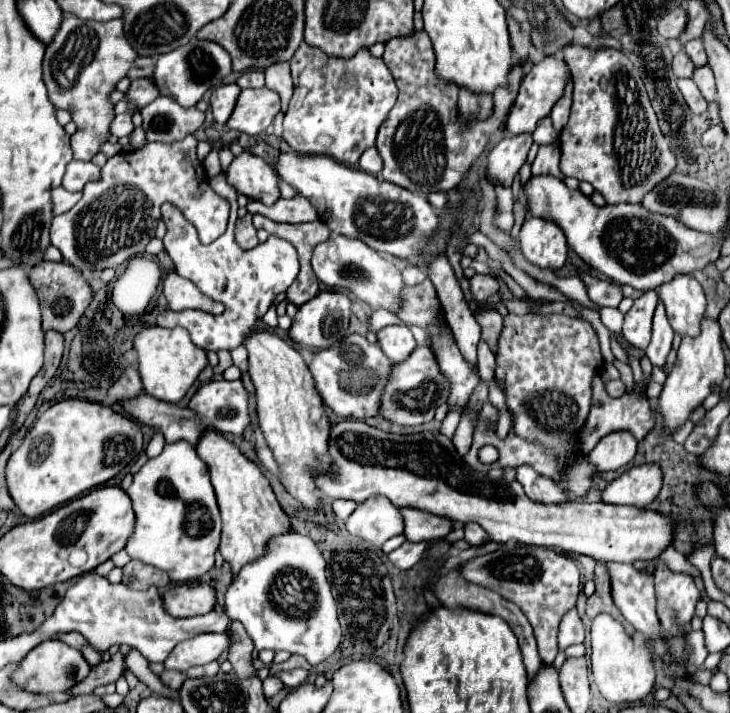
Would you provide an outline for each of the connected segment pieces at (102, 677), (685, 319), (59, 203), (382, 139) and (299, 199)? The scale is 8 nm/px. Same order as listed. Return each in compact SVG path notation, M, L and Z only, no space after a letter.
M117 652L117 654L113 654L111 656L111 660L107 660L107 662L101 662L95 670L91 670L89 672L89 676L83 680L83 682L79 682L71 692L75 694L75 696L79 696L79 694L91 694L97 686L103 686L103 684L109 684L109 682L117 682L117 678L121 676L121 672L123 672L123 654L121 652Z
M677 274L671 282L659 286L657 294L673 330L679 334L697 334L707 306L701 284L691 274Z
M59 186L57 190L53 190L53 194L51 194L51 200L53 200L53 216L63 214L65 210L73 208L79 202L79 198L81 198L81 192L69 192L63 186Z
M425 30L413 32L409 38L389 40L385 44L383 62L391 70L399 88L397 104L379 126L375 144L383 158L383 180L423 194L457 188L485 150L489 136L505 122L524 77L525 64L513 64L507 88L497 88L497 92L493 92L493 114L489 120L477 120L463 126L457 108L459 88L435 74L435 52Z
M299 194L291 200L279 198L273 206L267 206L263 202L257 200L249 200L247 210L251 214L261 214L267 216L275 222L313 222L317 220L317 210L313 210L313 206L309 206L309 202L305 202L305 198Z

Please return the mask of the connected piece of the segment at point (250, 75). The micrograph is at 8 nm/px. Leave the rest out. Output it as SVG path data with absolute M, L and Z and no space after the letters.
M253 70L253 72L247 72L247 74L243 74L239 80L237 80L237 84L241 86L241 88L261 88L261 86L265 86L265 74L263 74L263 70Z

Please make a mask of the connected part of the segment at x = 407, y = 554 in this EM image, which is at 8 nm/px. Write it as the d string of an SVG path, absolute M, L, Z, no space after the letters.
M405 542L401 548L393 550L387 558L389 562L399 568L399 570L409 570L413 564L417 564L421 560L425 552L425 544L415 544L415 542Z

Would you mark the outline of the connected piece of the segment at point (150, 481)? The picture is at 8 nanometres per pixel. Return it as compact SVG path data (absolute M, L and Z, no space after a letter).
M189 442L167 444L157 458L133 476L125 492L135 512L135 528L125 544L131 558L165 570L171 582L191 582L213 568L221 538L221 516L209 482L209 468Z

